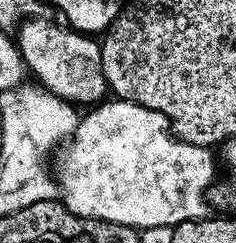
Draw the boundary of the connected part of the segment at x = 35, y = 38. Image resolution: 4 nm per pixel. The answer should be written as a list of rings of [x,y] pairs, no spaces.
[[[25,19],[18,28],[18,46],[20,55],[24,59],[24,66],[29,72],[36,74],[35,82],[50,94],[67,100],[73,105],[88,103],[96,105],[105,98],[108,91],[108,82],[102,73],[102,53],[100,43],[91,34],[81,33],[71,26],[59,27],[48,19]]]

